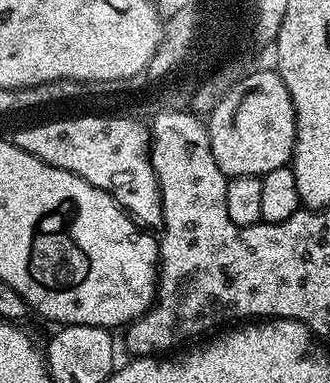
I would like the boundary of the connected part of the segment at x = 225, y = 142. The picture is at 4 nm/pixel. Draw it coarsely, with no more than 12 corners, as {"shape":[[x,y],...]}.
{"shape":[[274,69],[244,73],[205,122],[227,178],[295,152],[295,109]]}

